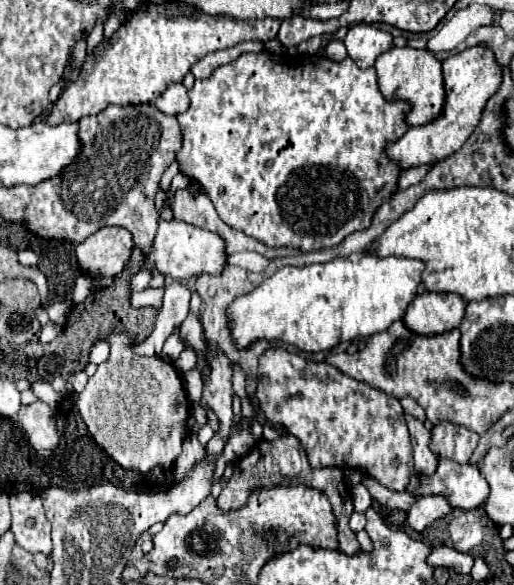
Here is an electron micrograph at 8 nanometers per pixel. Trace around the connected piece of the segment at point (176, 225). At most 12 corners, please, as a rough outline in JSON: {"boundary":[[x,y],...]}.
{"boundary":[[159,221],[147,265],[175,281],[227,267],[225,241]]}

